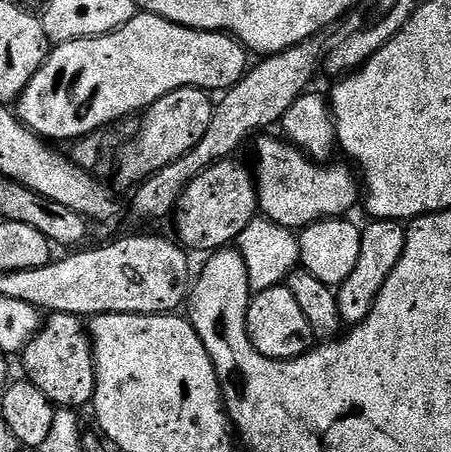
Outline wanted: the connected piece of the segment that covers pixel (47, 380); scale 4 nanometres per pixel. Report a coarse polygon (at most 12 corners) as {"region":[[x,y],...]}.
{"region":[[52,314],[24,345],[23,377],[57,408],[96,391],[92,340]]}

